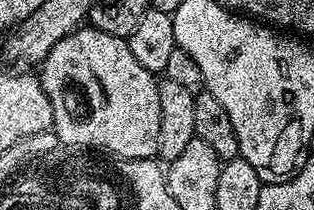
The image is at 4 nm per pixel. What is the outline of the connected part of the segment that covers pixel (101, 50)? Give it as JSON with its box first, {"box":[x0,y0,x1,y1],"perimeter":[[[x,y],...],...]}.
{"box":[39,24,159,158],"perimeter":[[[85,24],[72,30],[39,63],[39,77],[53,113],[52,133],[62,147],[88,148],[115,158],[157,158],[159,148],[159,88],[158,79],[139,60],[135,60],[128,41],[107,32],[99,32]]]}

